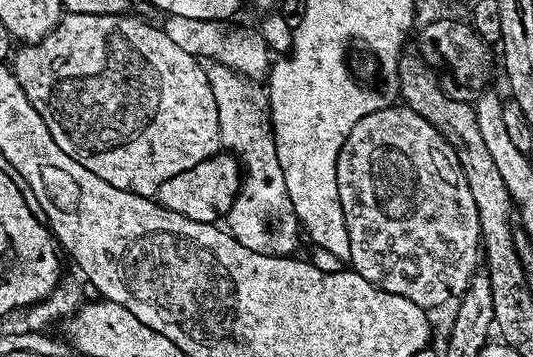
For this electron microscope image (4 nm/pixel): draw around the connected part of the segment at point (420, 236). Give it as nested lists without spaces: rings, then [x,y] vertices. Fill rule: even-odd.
[[[388,106],[377,110],[373,114],[365,114],[365,118],[361,118],[361,122],[357,122],[357,126],[353,126],[353,130],[349,130],[349,138],[345,138],[345,146],[341,146],[341,154],[337,158],[337,190],[341,198],[341,206],[345,214],[345,226],[349,230],[349,250],[351,251],[350,267],[361,274],[361,278],[365,278],[370,284],[376,284],[381,290],[385,290],[389,294],[397,294],[401,298],[409,298],[409,302],[417,302],[417,306],[428,310],[439,308],[442,304],[450,305],[456,298],[462,296],[467,284],[471,280],[473,273],[477,271],[481,264],[481,239],[479,237],[479,219],[477,218],[477,206],[473,202],[473,194],[469,194],[469,186],[465,182],[465,174],[461,170],[461,162],[457,162],[457,154],[453,150],[453,146],[447,144],[447,139],[443,137],[439,131],[433,126],[429,126],[429,122],[425,122],[425,118],[421,118],[421,114],[417,114],[413,109],[406,106]]]

